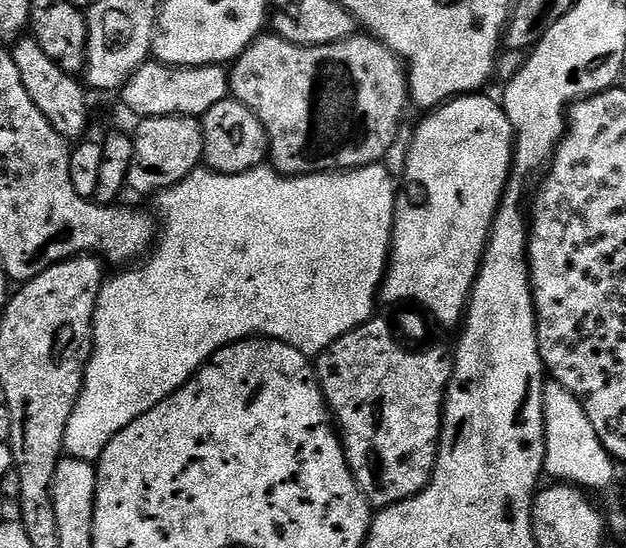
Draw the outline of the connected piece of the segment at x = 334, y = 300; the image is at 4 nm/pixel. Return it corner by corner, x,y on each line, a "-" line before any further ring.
267,164
240,174
219,174
215,170
200,168
173,188
163,191
157,198
159,202
157,218
161,223
161,229
158,231
157,241
149,257
116,273
119,274
116,278
108,277
99,293
95,305
95,336
91,361
87,364
87,374
83,377
83,390
73,408
73,416
69,416
69,424
65,428
64,451
77,460
98,463
109,440
113,440
117,432
121,432
126,426
133,424
137,416
149,412
149,408
161,404
161,400
177,392
218,350
232,346
234,342
256,336
275,338
278,342
297,348
297,352
301,352
306,358
315,360
333,343
341,340
341,336
353,332
358,326
364,326
376,313
375,298
377,302
383,280
387,276
391,256
391,233
395,227
396,197
396,179
391,177
386,165
383,164
360,166
357,170
346,172
294,176
281,174

